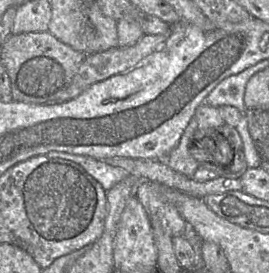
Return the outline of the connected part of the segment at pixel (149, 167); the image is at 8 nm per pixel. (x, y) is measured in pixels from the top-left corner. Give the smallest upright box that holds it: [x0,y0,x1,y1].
[100,157,242,198]

